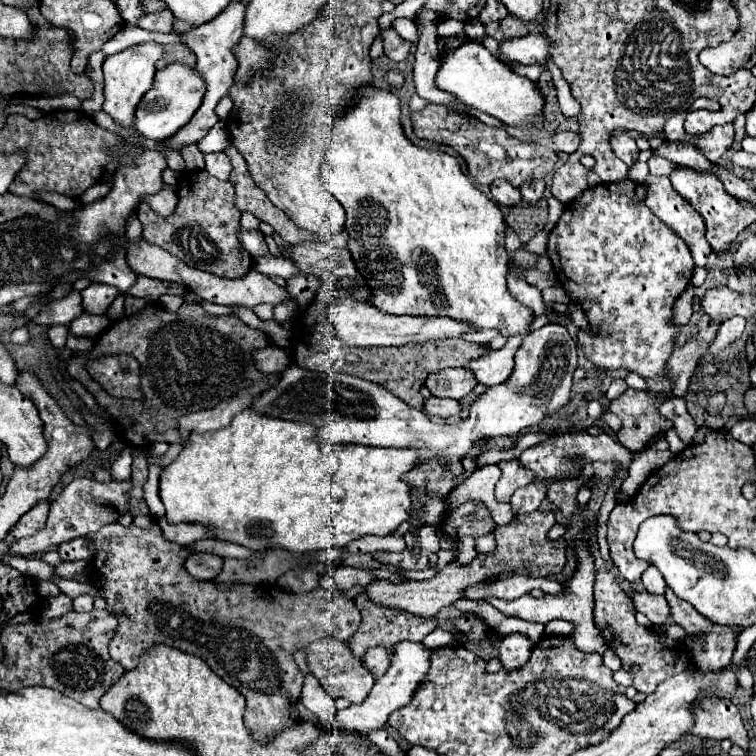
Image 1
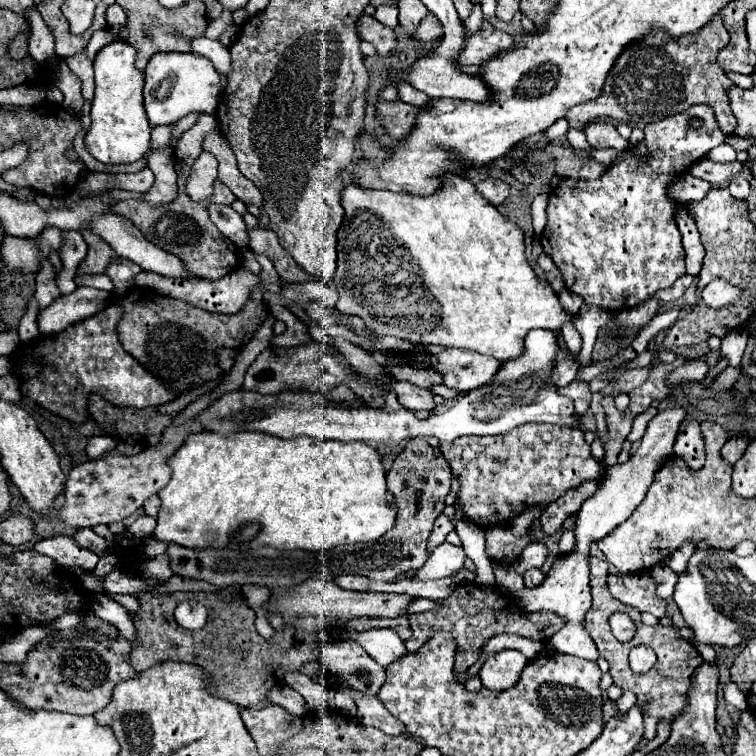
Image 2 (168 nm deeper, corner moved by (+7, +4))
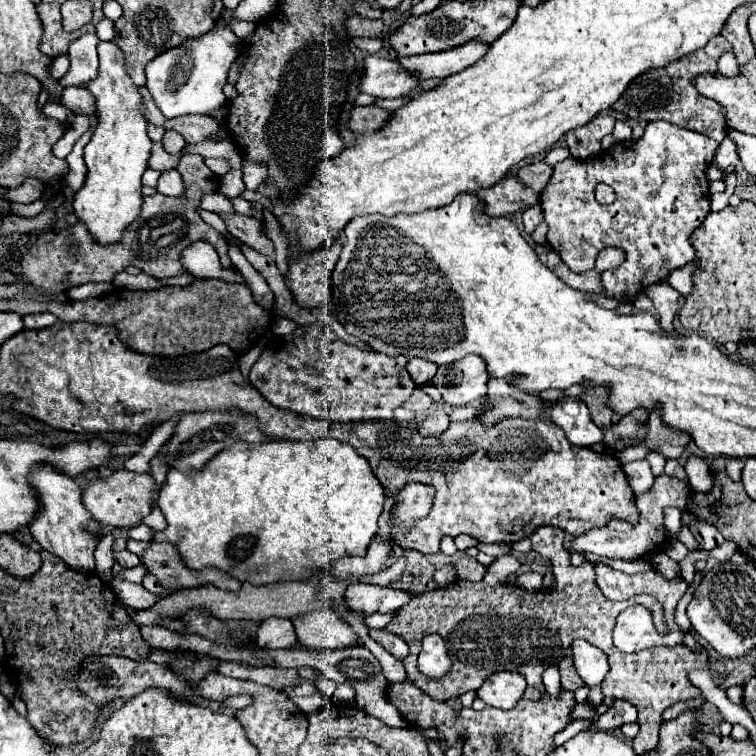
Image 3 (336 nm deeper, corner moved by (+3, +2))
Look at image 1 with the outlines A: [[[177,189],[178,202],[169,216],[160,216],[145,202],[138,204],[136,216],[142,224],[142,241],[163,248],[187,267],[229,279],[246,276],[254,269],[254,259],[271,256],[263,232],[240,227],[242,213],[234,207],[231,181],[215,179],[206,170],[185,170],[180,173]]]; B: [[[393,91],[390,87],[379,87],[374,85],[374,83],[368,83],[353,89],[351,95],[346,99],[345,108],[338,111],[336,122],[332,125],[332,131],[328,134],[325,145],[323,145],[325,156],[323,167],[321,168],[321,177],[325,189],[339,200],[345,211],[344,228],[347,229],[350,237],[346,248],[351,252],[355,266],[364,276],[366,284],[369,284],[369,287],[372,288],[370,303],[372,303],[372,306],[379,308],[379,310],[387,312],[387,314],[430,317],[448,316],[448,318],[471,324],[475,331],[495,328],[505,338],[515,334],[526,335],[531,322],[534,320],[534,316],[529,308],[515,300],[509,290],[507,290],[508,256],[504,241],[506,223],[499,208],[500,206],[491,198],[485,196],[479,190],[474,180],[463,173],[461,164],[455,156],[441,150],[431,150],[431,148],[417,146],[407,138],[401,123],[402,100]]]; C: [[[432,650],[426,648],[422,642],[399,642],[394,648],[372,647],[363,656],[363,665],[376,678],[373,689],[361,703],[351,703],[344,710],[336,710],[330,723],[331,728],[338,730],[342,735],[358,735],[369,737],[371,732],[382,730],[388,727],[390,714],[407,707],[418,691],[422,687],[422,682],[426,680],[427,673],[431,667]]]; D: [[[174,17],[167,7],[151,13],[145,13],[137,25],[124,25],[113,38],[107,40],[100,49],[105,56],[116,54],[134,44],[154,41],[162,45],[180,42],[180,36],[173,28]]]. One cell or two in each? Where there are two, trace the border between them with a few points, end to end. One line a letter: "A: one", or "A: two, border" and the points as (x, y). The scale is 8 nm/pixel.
A: two, border (241, 228), (237, 234), (238, 240), (254, 258)
B: one
C: two, border (393, 648), (390, 665), (384, 674), (376, 679)
D: two, border (135, 25), (151, 31), (174, 32)

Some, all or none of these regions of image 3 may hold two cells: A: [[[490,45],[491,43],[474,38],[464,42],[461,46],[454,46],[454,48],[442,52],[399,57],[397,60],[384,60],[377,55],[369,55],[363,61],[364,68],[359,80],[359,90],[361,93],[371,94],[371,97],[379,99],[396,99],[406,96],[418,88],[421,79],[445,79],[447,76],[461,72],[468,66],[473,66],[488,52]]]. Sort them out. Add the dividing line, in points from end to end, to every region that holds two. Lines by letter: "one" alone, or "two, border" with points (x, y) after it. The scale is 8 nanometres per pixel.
A: two, border (397, 60), (406, 69), (421, 78)

